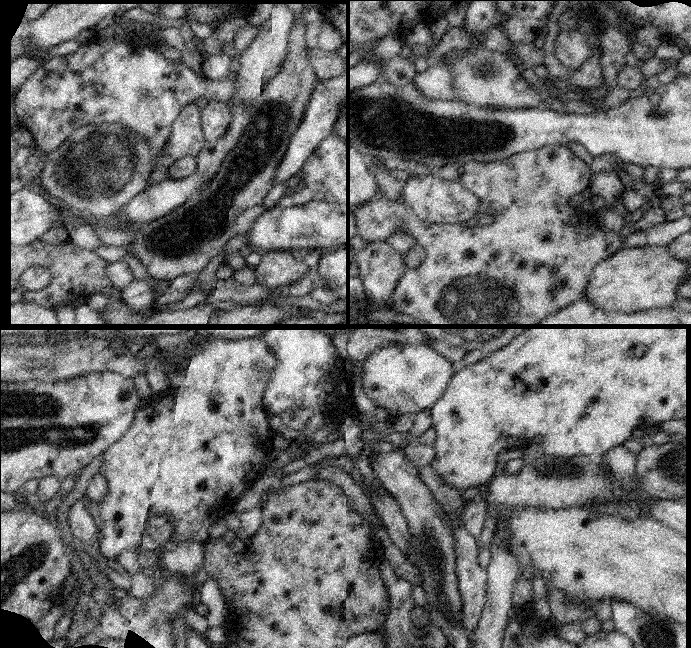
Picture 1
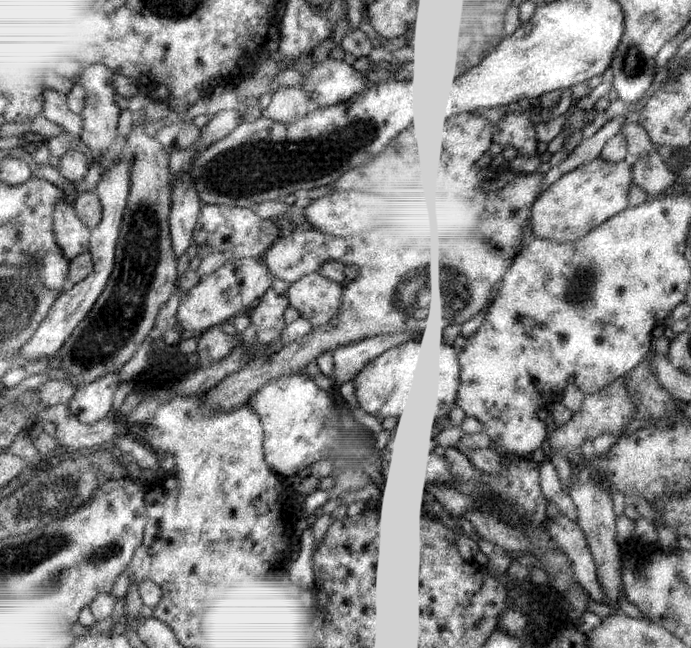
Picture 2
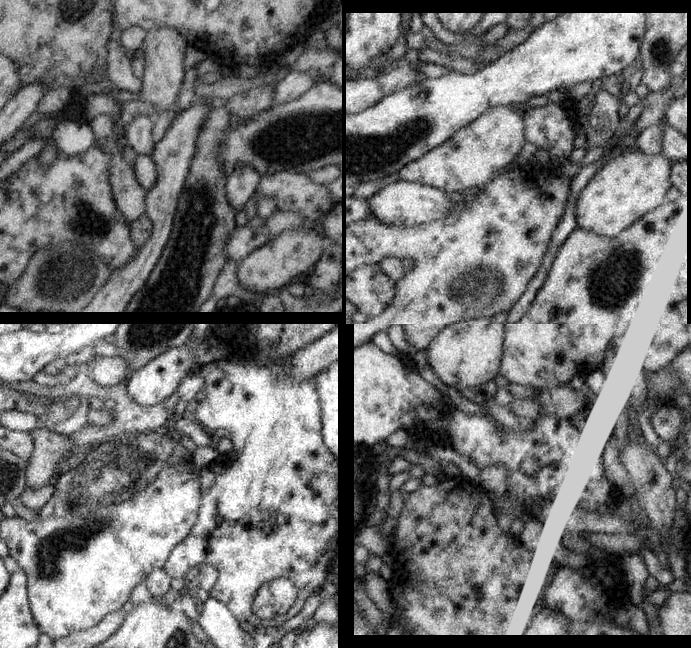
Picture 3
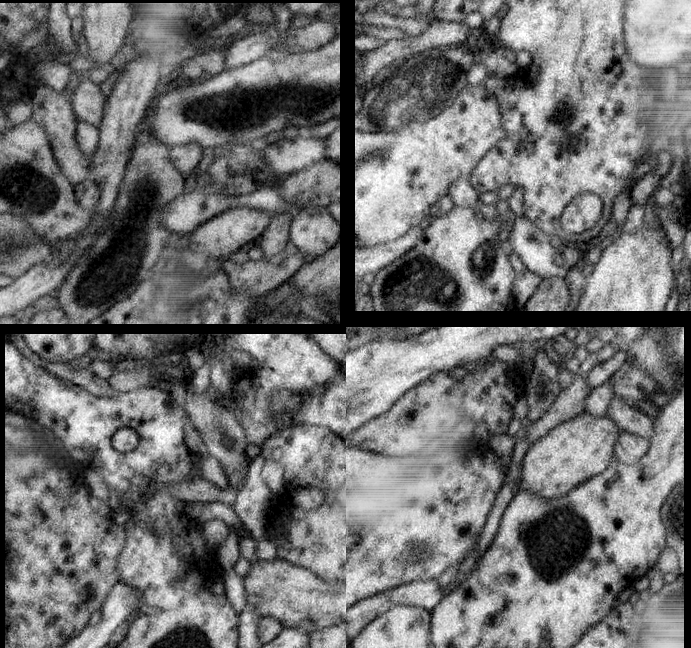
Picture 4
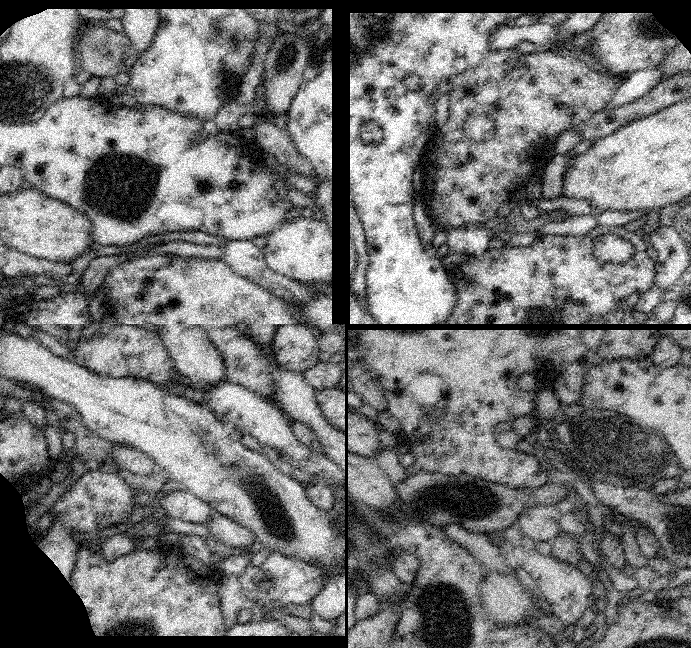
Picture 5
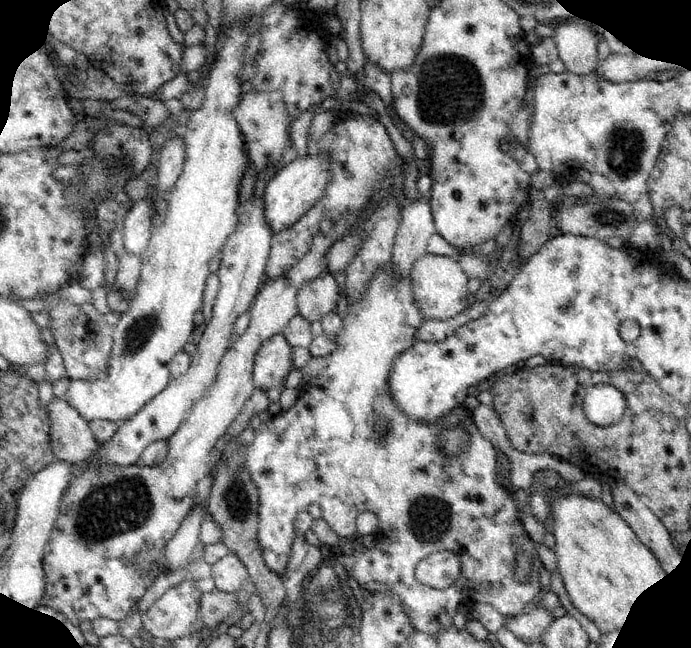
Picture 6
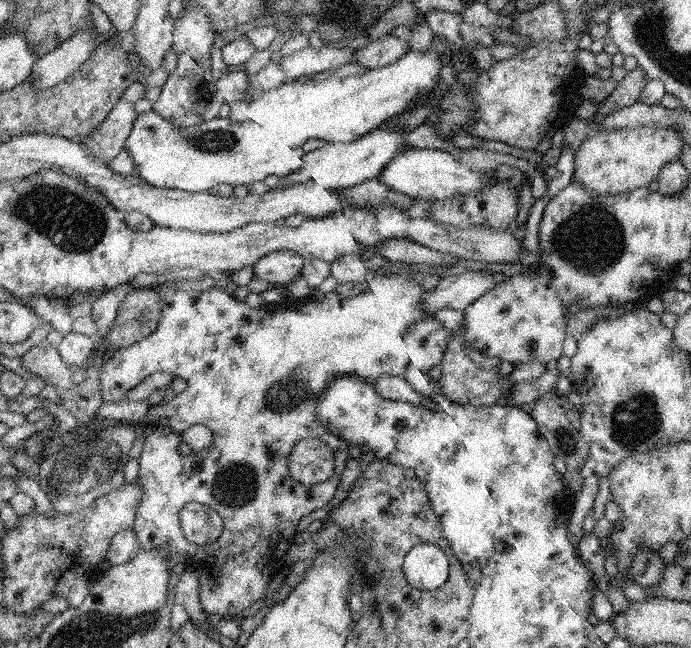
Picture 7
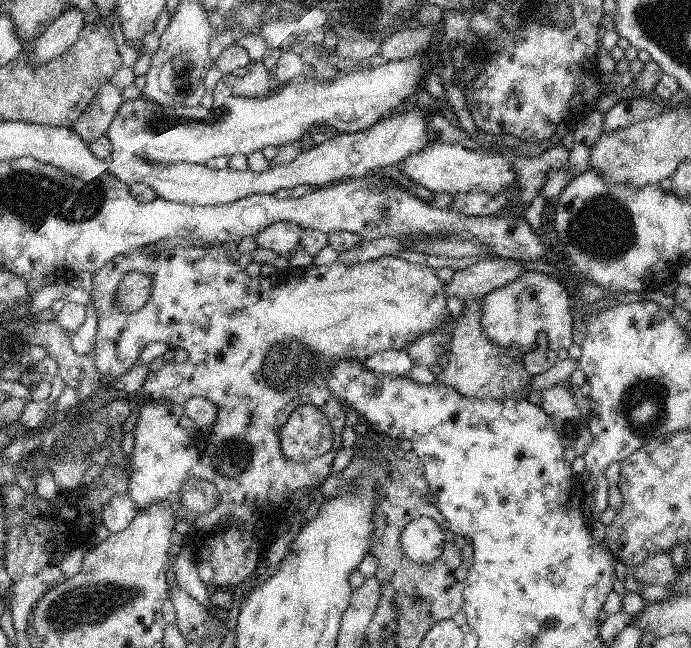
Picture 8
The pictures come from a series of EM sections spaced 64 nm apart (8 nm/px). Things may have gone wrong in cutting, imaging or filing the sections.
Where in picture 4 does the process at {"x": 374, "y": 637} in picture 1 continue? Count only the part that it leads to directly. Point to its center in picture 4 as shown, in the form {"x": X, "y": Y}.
{"x": 124, "y": 600}

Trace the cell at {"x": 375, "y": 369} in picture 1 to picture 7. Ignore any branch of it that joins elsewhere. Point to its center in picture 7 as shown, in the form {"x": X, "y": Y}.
{"x": 425, "y": 345}

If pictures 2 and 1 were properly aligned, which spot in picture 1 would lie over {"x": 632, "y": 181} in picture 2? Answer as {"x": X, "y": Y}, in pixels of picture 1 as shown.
{"x": 690, "y": 281}

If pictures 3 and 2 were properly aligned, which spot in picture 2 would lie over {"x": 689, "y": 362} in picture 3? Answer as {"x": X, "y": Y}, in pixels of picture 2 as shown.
{"x": 630, "y": 383}

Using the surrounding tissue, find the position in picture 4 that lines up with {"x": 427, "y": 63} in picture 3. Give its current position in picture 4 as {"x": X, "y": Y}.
{"x": 370, "y": 331}

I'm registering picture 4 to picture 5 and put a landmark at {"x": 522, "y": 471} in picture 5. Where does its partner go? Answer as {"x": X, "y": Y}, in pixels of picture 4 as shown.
{"x": 454, "y": 1}

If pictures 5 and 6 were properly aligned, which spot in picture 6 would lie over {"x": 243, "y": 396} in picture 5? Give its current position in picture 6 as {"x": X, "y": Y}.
{"x": 258, "y": 261}

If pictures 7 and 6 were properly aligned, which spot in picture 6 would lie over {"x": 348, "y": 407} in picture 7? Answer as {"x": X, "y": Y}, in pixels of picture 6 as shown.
{"x": 427, "y": 380}

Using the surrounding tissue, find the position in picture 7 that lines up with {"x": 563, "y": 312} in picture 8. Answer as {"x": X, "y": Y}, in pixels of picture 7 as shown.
{"x": 552, "y": 318}

